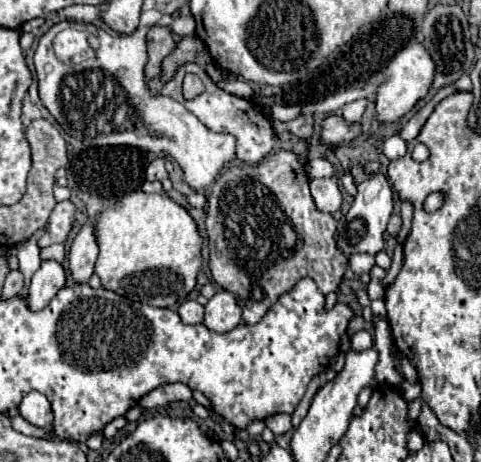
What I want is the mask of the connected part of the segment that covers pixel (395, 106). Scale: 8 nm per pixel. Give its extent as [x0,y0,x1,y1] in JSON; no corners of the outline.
[377,42,435,124]

